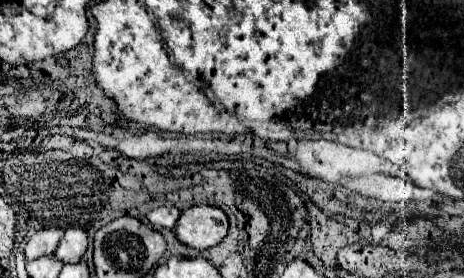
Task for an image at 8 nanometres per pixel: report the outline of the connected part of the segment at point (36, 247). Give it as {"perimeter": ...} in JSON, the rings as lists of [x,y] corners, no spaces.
{"perimeter":[[[44,228],[38,230],[26,244],[24,256],[26,260],[36,260],[40,256],[52,256],[56,252],[56,244],[60,244],[60,236],[64,232],[60,228]]]}

